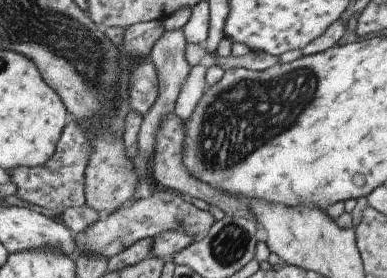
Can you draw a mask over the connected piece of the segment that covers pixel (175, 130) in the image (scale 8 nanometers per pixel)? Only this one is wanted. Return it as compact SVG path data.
M170 113L170 115L166 115L166 117L160 121L160 125L158 125L158 129L156 129L156 137L154 137L156 143L154 143L154 155L152 155L151 161L151 181L162 185L162 187L168 187L168 189L174 189L174 191L180 191L182 194L187 193L191 197L196 197L196 199L200 199L208 205L220 209L224 215L239 215L251 218L252 213L250 213L250 209L248 209L248 201L246 199L244 201L236 201L227 194L213 190L212 187L206 185L206 183L194 179L194 177L186 171L186 167L184 167L184 163L182 163L182 143L184 143L184 133L182 133L182 129L184 129L184 127L182 127L182 120L176 114Z

